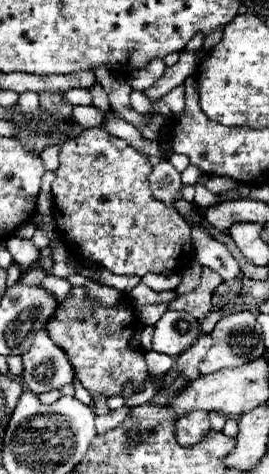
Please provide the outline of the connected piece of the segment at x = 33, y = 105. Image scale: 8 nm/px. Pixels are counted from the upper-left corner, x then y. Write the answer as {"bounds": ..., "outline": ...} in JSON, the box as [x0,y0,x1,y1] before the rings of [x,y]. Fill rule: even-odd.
{"bounds":[18,92,38,112],"outline":[[[24,92],[18,98],[18,110],[20,112],[34,112],[38,108],[38,92]]]}

